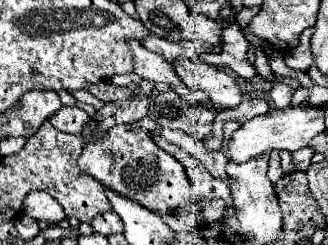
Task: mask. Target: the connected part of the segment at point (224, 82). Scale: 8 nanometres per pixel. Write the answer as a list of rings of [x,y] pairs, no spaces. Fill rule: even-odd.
[[[183,58],[175,62],[175,72],[187,88],[205,92],[213,106],[235,108],[243,102],[243,92],[237,80],[225,70],[209,66],[201,60]]]

